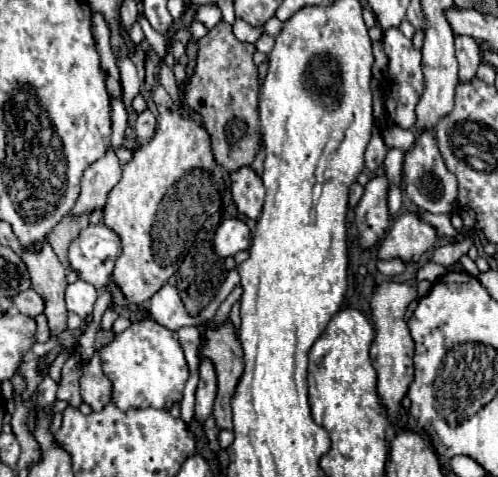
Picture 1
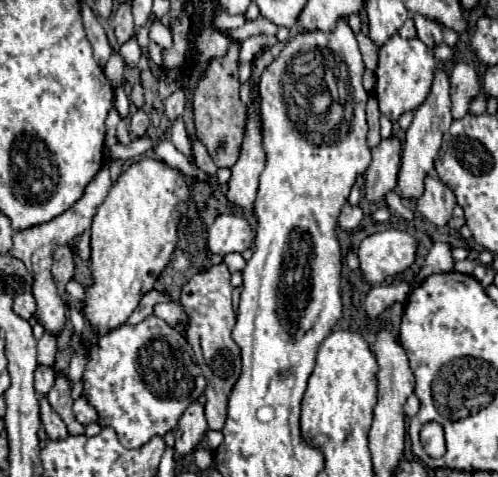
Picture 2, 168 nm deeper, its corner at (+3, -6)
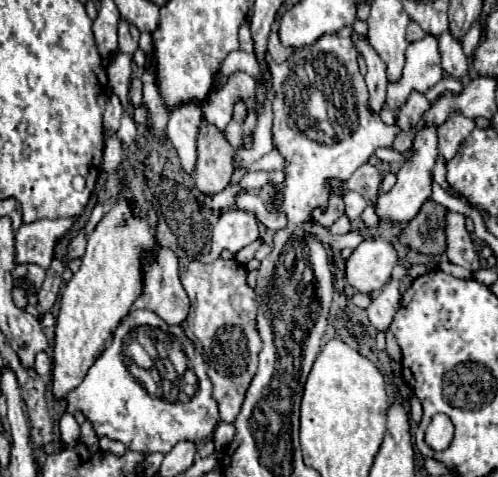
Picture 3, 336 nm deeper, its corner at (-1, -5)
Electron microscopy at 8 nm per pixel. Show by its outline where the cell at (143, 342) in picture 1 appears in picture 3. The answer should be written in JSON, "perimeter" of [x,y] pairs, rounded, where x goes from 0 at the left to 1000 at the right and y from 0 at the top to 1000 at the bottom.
{"perimeter":[[[261,650],[245,667],[245,675],[233,688],[225,721],[197,746],[197,755],[181,767],[173,792],[161,809],[153,809],[133,830],[133,864],[165,864],[173,881],[185,889],[193,914],[213,914],[221,922],[245,927],[257,943],[301,952],[301,948],[325,948],[337,952],[353,927],[378,922],[378,927],[406,927],[426,914],[434,901],[442,872],[438,872],[438,847],[426,830],[426,801],[414,782],[414,763],[400,740],[384,753],[386,774],[398,795],[394,834],[386,843],[329,843],[325,834],[305,834],[273,792],[261,788],[257,776],[249,776],[249,742],[241,742],[241,725],[249,725],[249,709],[261,700],[273,683],[301,679],[305,654],[285,658],[297,650]]]}

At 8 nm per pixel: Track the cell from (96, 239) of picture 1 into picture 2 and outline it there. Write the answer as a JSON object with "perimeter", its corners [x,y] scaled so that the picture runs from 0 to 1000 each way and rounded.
{"perimeter":[[[169,484],[157,514],[157,539],[165,547],[181,547],[181,484]]]}

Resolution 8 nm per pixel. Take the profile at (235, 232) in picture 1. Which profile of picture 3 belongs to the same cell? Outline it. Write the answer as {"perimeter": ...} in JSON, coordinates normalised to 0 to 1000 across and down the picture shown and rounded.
{"perimeter":[[[482,436],[454,440],[438,470],[426,482],[426,524],[442,537],[446,524],[462,524],[466,532],[482,520],[498,516],[518,499],[518,461],[510,449],[490,444]]]}

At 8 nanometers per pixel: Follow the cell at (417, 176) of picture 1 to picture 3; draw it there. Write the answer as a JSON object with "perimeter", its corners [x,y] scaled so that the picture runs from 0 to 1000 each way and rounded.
{"perimeter":[[[900,444],[896,482],[900,482],[900,528],[896,528],[900,545],[908,553],[940,562],[944,570],[964,562],[964,532],[948,507],[948,495],[932,474],[932,453],[920,444]]]}

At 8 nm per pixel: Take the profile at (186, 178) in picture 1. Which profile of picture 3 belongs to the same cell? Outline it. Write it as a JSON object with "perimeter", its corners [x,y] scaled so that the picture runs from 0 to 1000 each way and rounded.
{"perimeter":[[[237,419],[177,495],[165,553],[133,591],[120,625],[104,746],[104,830],[112,839],[133,834],[169,797],[185,759],[221,725],[233,683],[285,608],[285,528],[313,520],[309,486],[313,444],[305,436],[285,453],[269,453],[257,423]]]}

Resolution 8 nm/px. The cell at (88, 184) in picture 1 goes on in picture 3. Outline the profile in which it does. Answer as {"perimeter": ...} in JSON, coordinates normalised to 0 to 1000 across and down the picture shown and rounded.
{"perimeter":[[[149,457],[72,461],[44,470],[32,486],[32,551],[74,553],[96,562],[108,541],[112,503],[141,482]]]}

